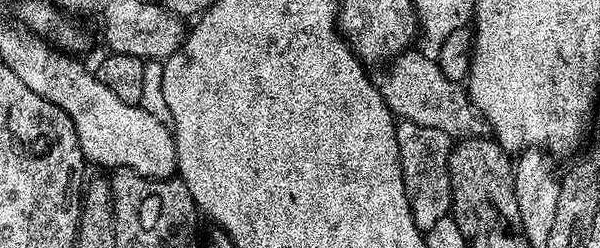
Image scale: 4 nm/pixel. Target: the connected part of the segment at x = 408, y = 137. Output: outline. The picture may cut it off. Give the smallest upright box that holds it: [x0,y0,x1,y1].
[396,121,453,231]

